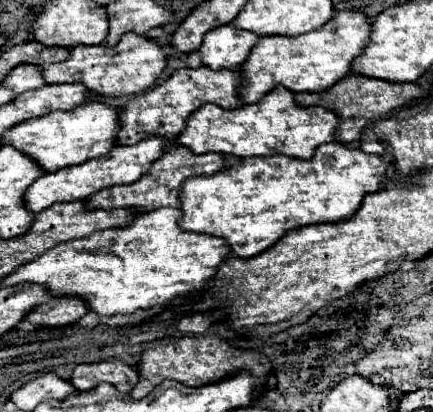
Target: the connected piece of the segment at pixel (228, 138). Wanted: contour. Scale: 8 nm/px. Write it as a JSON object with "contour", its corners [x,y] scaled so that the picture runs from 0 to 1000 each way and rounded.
{"contour":[[[656,209],[633,214],[610,228],[591,252],[559,252],[536,267],[517,267],[499,252],[471,252],[434,291],[425,320],[411,330],[411,345],[434,354],[448,374],[508,369],[536,379],[624,379],[661,374],[711,388],[725,379],[725,364],[739,350],[767,345],[771,320],[785,301],[776,272],[744,257],[693,257],[679,248],[679,228]]]}

